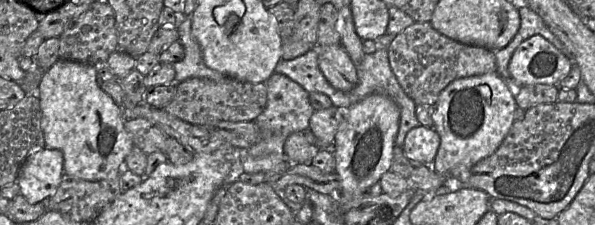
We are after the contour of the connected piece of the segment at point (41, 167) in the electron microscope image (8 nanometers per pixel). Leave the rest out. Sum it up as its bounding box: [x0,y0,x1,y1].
[16,147,64,204]

